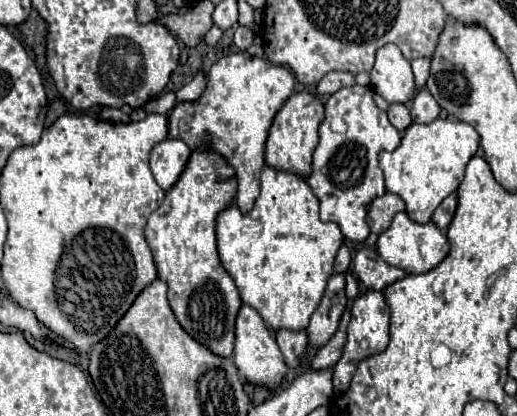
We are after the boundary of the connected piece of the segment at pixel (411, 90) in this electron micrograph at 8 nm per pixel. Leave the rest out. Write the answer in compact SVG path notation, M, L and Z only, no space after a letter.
M389 43L377 51L375 67L371 71L371 89L389 103L407 103L415 97L417 87L411 63L403 57L397 45Z

